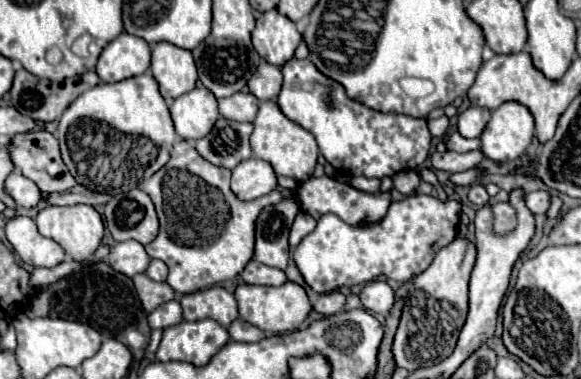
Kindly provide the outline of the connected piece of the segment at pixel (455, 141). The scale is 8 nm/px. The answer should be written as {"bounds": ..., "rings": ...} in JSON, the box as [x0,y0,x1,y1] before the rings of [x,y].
{"bounds":[447,132,481,152],"rings":[[[453,132],[453,134],[449,136],[449,140],[447,140],[447,150],[455,150],[455,152],[469,152],[469,150],[475,150],[475,148],[479,148],[479,146],[481,146],[479,138],[467,140],[467,138],[459,136],[459,132]]]}

